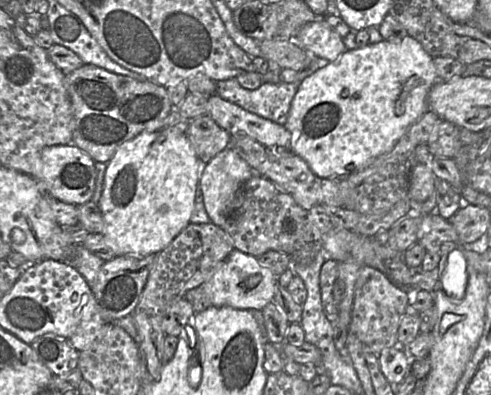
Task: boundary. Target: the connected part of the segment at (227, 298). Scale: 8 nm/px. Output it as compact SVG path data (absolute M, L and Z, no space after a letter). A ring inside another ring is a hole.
M234 249L207 281L189 290L185 297L192 302L203 292L216 307L229 306L239 310L262 310L268 303L274 302L276 283L277 277L261 264L257 257Z

